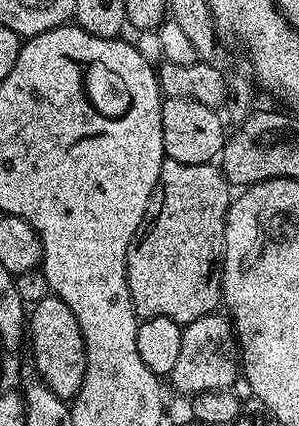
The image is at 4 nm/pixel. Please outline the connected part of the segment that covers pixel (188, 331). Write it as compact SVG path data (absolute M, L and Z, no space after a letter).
M218 313L207 314L183 326L181 349L169 382L177 392L186 396L230 389L235 378L238 379L240 368L238 342L230 321Z

